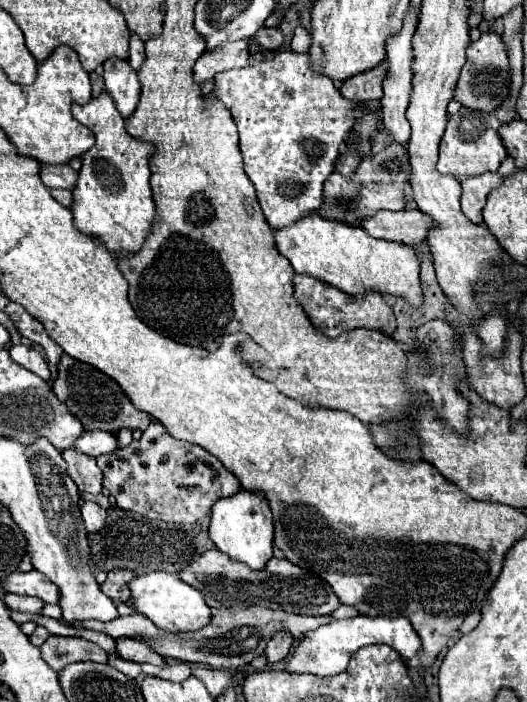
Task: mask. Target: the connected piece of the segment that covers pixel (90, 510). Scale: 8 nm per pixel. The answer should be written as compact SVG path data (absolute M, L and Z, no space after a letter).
M86 501L82 505L82 519L86 523L86 529L90 533L96 533L104 527L104 521L106 521L106 511L102 507L98 507L94 501Z

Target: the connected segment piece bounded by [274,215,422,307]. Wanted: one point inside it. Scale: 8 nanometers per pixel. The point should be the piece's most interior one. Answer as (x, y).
(347, 257)

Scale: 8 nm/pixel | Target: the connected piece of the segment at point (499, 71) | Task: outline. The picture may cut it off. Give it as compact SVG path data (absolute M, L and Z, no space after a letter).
M486 31L476 43L472 43L466 49L466 65L462 67L454 99L464 107L482 109L490 113L504 103L508 93L510 93L510 63L506 55L506 45L502 43L500 33Z

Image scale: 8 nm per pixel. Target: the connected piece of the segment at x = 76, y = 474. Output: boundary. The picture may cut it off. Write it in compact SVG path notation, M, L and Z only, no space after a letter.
M74 449L62 451L64 461L68 463L68 475L78 485L80 493L98 495L102 491L102 471L96 465L96 459Z

